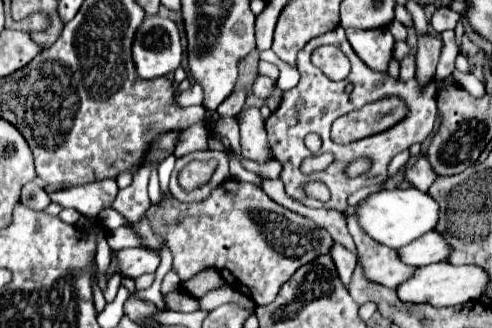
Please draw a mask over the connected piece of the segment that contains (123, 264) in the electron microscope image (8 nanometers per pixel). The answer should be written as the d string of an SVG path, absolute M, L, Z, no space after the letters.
M136 247L136 249L120 249L112 255L112 265L108 269L108 275L118 267L122 275L128 277L140 277L144 273L154 273L160 265L160 255L154 249L148 247Z

